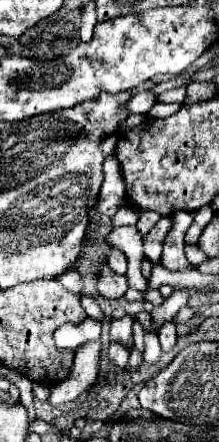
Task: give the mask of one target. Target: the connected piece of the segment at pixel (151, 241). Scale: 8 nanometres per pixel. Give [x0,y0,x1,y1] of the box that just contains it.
[143,216,173,264]

